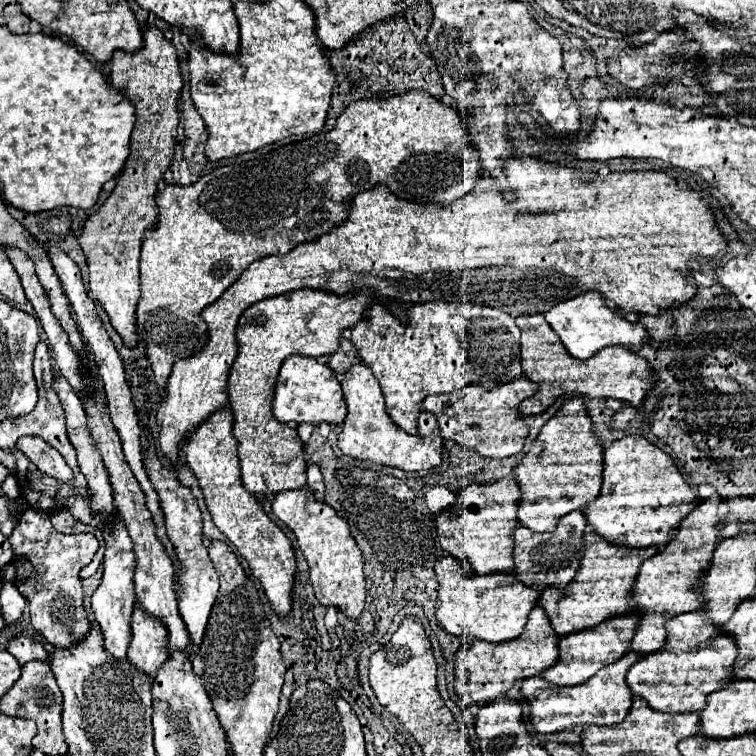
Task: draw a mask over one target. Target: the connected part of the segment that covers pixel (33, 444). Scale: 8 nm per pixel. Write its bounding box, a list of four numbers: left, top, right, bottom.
[15,436,57,466]

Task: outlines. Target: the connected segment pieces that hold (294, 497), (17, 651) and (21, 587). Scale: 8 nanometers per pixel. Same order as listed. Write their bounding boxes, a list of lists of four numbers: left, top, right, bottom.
[[271,486,365,618],[7,634,49,664],[7,508,99,648]]

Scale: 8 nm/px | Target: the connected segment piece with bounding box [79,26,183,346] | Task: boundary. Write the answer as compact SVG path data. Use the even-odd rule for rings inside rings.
M157 26L143 28L143 48L137 52L117 50L111 58L111 84L121 90L137 108L135 128L131 134L131 154L109 200L95 212L79 236L79 244L89 264L89 290L107 310L113 328L127 346L137 342L135 306L139 302L139 254L145 232L157 228L159 208L155 202L157 186L171 168L177 128L179 128L179 94L183 76L175 46Z

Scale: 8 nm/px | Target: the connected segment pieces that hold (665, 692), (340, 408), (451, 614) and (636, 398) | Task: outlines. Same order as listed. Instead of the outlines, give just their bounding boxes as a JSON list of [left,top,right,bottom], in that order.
[[627,610,737,712],[273,356,347,424],[435,556,539,646],[517,314,655,416]]

